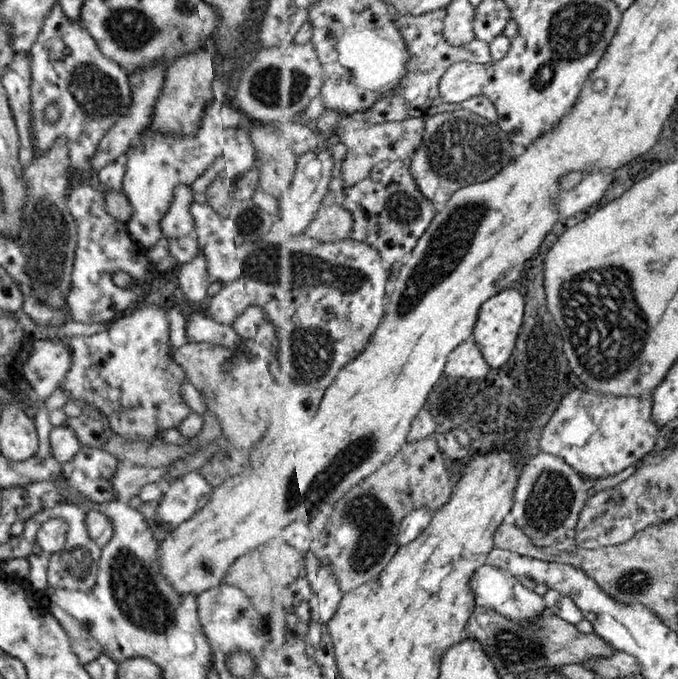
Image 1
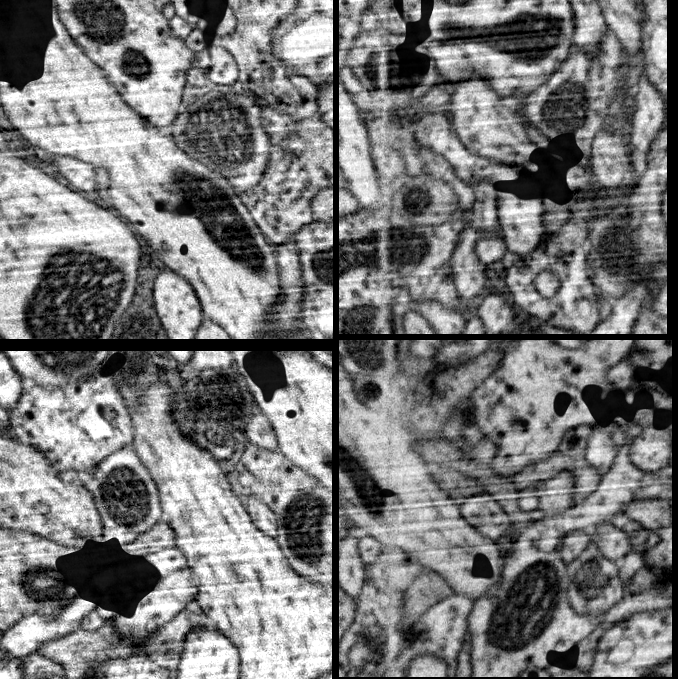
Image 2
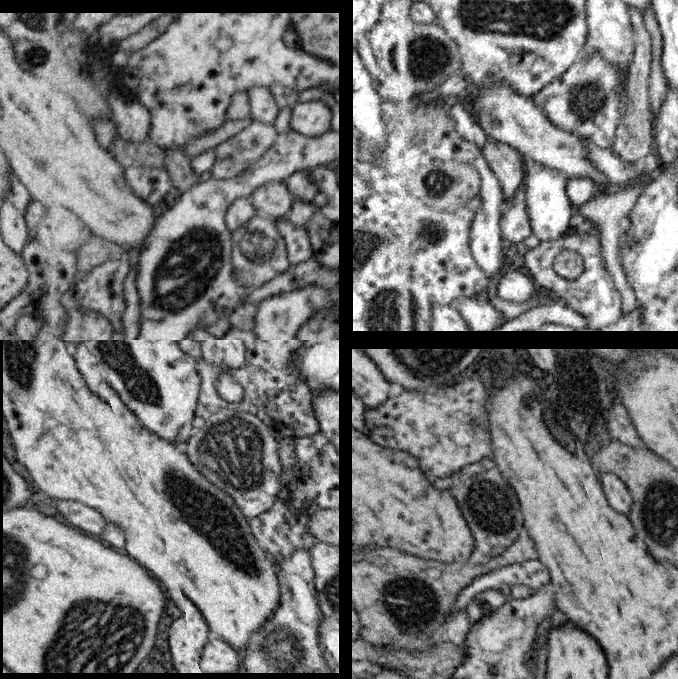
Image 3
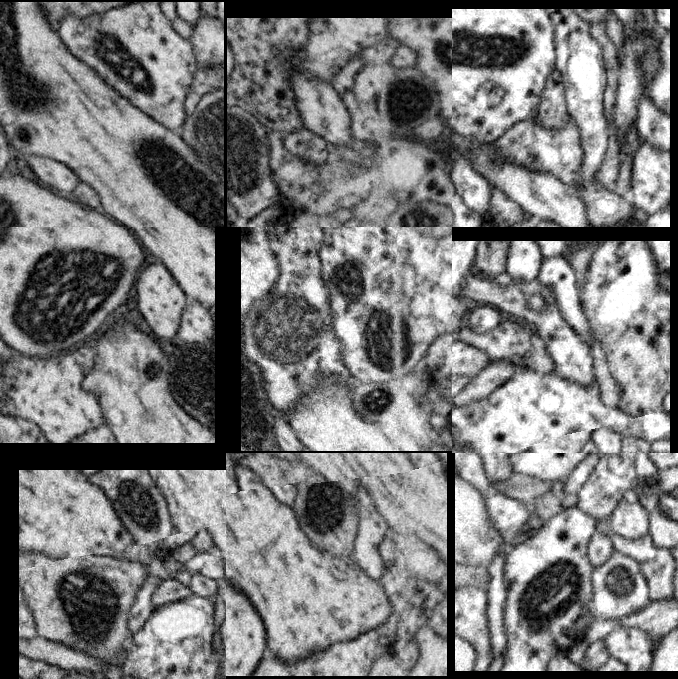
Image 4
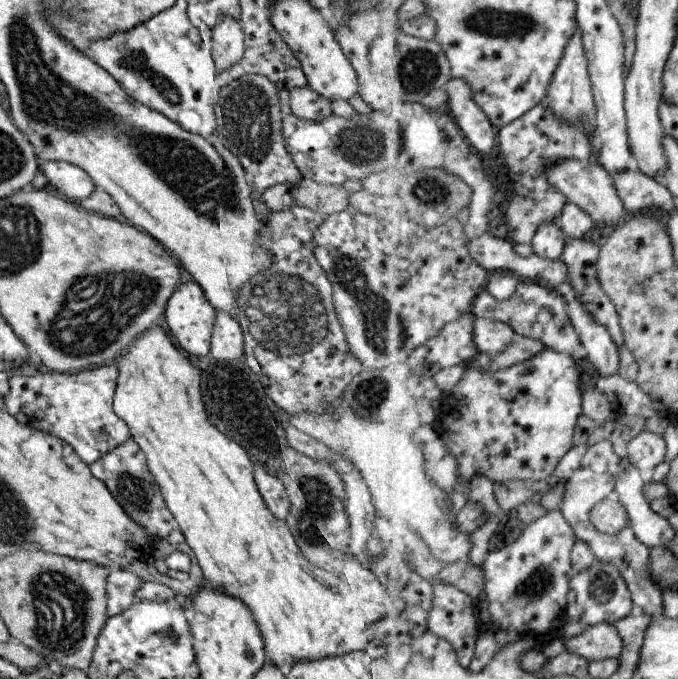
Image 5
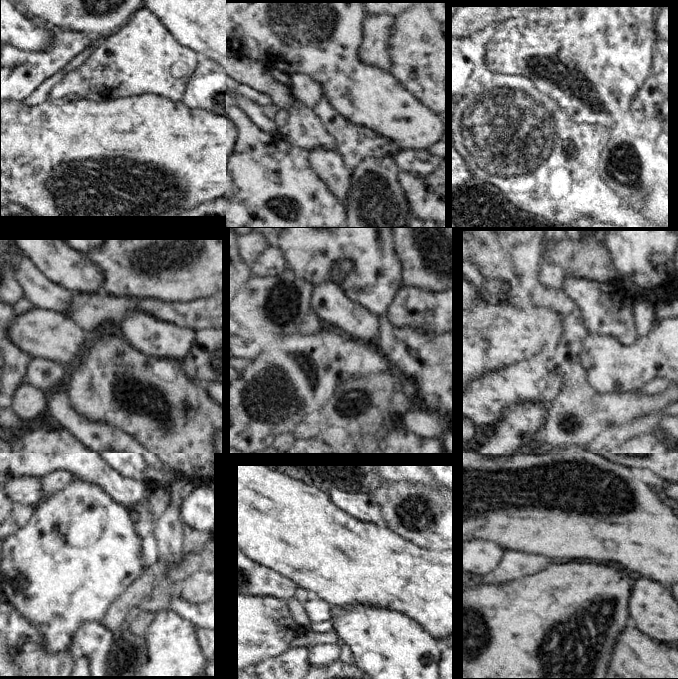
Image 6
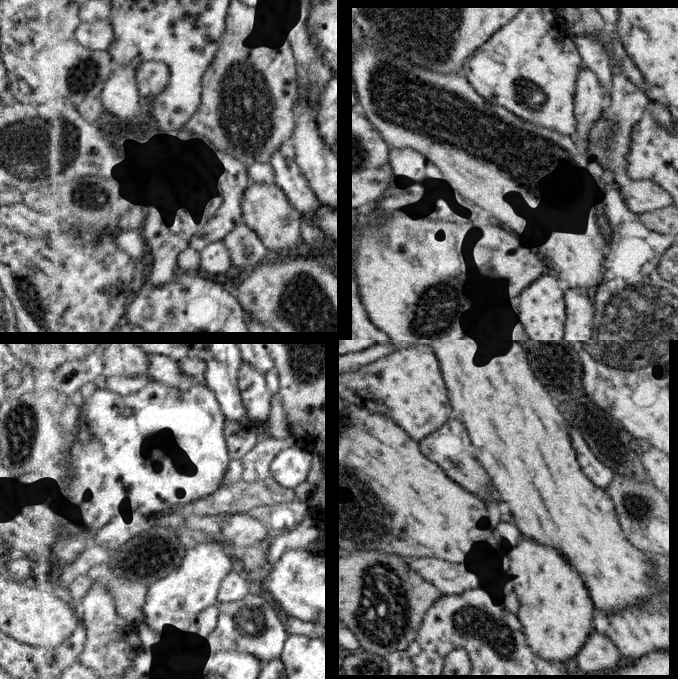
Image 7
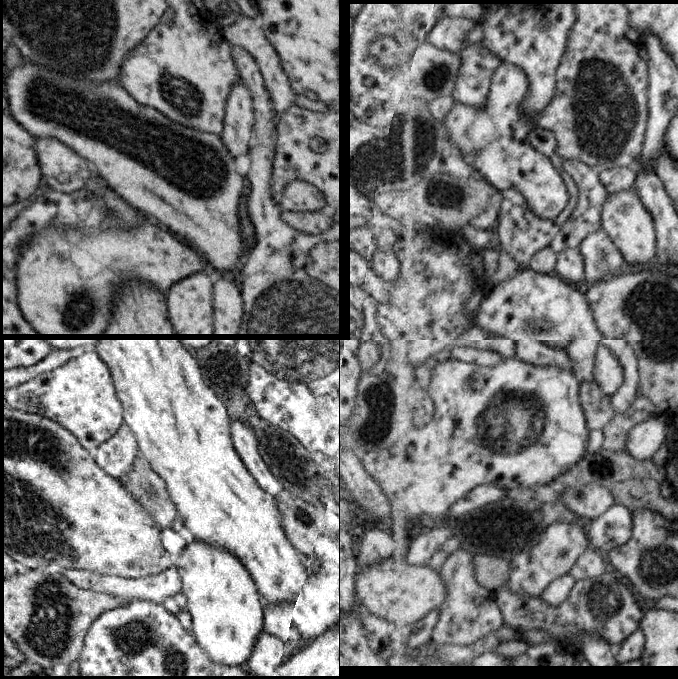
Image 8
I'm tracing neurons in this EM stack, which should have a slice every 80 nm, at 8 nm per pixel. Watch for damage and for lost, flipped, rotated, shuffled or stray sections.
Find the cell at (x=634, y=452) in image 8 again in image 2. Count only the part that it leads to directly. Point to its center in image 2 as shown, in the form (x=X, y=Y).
(x=652, y=451)

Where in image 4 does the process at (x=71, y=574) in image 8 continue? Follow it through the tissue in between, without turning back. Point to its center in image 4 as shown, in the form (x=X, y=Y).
(x=143, y=607)

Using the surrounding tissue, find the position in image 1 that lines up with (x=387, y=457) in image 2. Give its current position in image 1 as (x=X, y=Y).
(x=280, y=446)

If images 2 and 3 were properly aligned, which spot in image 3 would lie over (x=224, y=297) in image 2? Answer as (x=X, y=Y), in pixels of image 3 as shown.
(x=228, y=619)

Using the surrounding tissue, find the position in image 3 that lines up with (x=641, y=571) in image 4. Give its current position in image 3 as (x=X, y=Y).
(x=281, y=244)

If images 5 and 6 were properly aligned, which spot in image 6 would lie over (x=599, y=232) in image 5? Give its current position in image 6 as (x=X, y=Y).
(x=60, y=362)

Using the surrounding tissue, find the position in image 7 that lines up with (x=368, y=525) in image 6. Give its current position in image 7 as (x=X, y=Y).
(x=596, y=493)

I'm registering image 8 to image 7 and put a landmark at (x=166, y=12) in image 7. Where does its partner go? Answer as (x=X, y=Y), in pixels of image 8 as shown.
(x=521, y=13)

